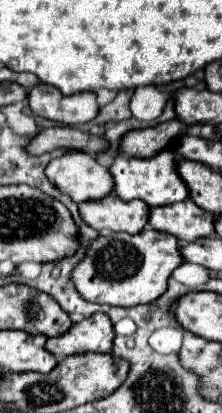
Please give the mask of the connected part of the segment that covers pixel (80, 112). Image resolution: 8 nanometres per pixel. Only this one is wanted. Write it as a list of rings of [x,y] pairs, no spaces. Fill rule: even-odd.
[[[39,84],[29,90],[31,112],[61,124],[83,124],[99,114],[93,92],[79,92],[75,96],[63,96],[53,86]]]

